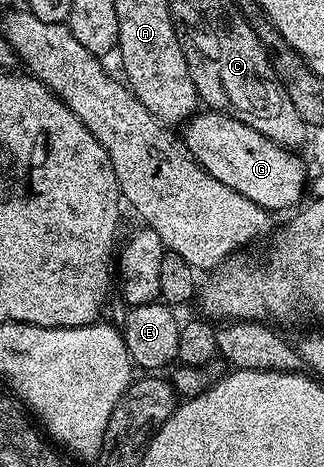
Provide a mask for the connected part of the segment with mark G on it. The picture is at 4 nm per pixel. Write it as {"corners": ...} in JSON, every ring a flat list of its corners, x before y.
{"corners":[[217,110,198,111,184,125,183,131,185,151,201,165,203,171,211,174,211,178,223,182,223,186,231,186,231,190,243,194,243,198,251,198,251,202,273,214,280,208,296,209,302,203,305,164,297,157,296,151,282,148,242,120]]}

